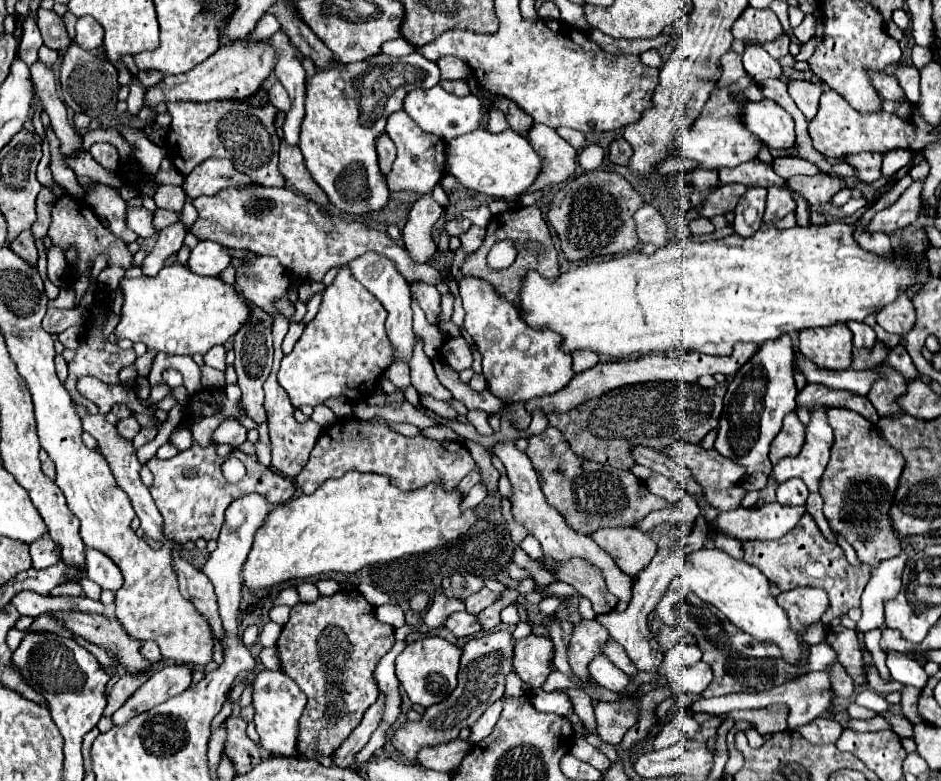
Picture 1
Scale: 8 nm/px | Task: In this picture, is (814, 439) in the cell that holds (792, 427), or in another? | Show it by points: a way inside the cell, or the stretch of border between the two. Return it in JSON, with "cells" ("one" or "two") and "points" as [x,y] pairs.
{"cells":"two","points":[[774,466],[777,465],[777,463],[779,463],[781,459],[793,458],[801,452],[805,440],[805,426]]}

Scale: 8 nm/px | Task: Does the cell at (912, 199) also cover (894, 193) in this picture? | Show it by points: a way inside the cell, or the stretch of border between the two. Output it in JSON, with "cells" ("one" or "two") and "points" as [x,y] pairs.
{"cells":"two","points":[[866,226],[879,211],[883,211],[883,209],[887,209],[887,207],[891,207],[893,203],[896,203],[897,199],[909,188],[912,182]]}

